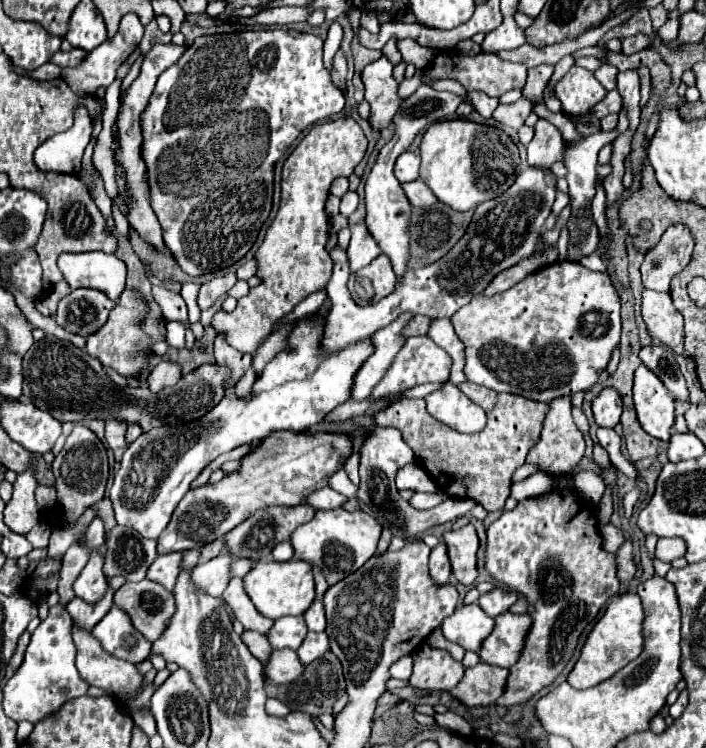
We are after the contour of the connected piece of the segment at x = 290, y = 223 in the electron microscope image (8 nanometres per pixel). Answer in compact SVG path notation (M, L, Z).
M340 118L330 124L314 126L294 148L282 168L282 202L270 224L262 246L256 250L258 276L262 284L250 288L248 296L238 300L234 312L216 312L212 328L226 336L226 342L240 352L254 352L272 324L288 314L306 296L324 290L332 276L332 260L326 252L328 216L324 202L334 178L350 176L356 164L364 158L366 136L352 118Z

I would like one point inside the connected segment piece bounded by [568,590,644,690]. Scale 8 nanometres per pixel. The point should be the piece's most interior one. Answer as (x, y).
(616, 639)

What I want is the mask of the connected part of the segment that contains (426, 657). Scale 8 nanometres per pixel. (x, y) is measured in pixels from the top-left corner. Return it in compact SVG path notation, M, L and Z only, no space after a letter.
M420 646L412 654L414 672L410 676L410 684L424 690L452 690L462 674L462 662L454 662L448 650L438 650L430 646Z

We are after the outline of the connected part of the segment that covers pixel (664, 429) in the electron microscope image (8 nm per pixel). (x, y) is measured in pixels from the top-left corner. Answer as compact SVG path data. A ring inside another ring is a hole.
M640 366L634 372L634 408L642 428L650 436L664 442L670 440L670 428L674 424L674 398L670 398L658 376L646 366Z

